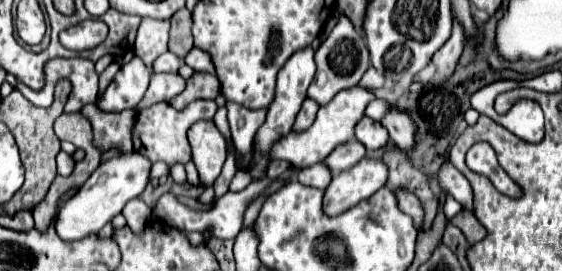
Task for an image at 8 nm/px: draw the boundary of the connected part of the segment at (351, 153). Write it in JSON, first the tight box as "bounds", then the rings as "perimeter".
{"bounds":[324,141,366,173],"perimeter":[[[348,141],[336,147],[336,151],[332,151],[328,159],[324,159],[324,165],[332,173],[340,173],[340,171],[346,171],[348,167],[354,167],[360,159],[364,159],[364,155],[366,155],[366,149],[360,141]]]}

